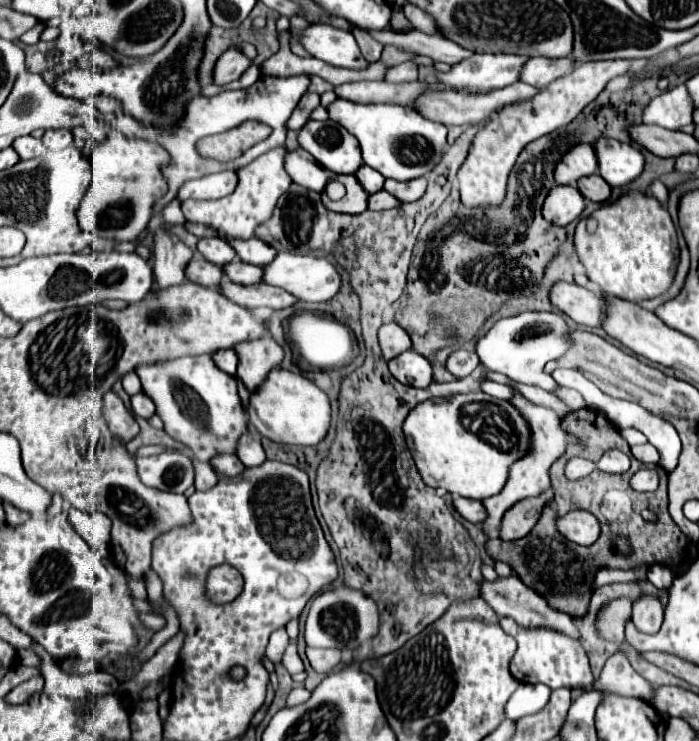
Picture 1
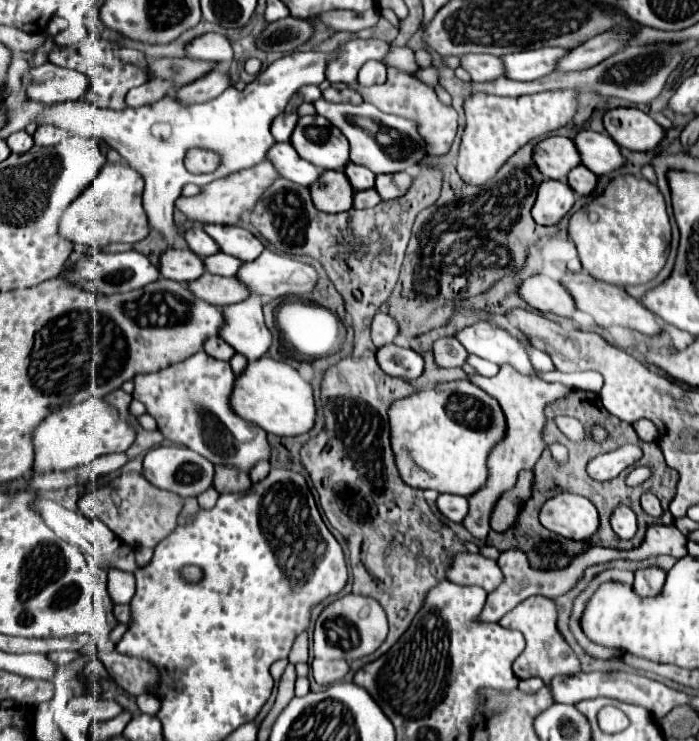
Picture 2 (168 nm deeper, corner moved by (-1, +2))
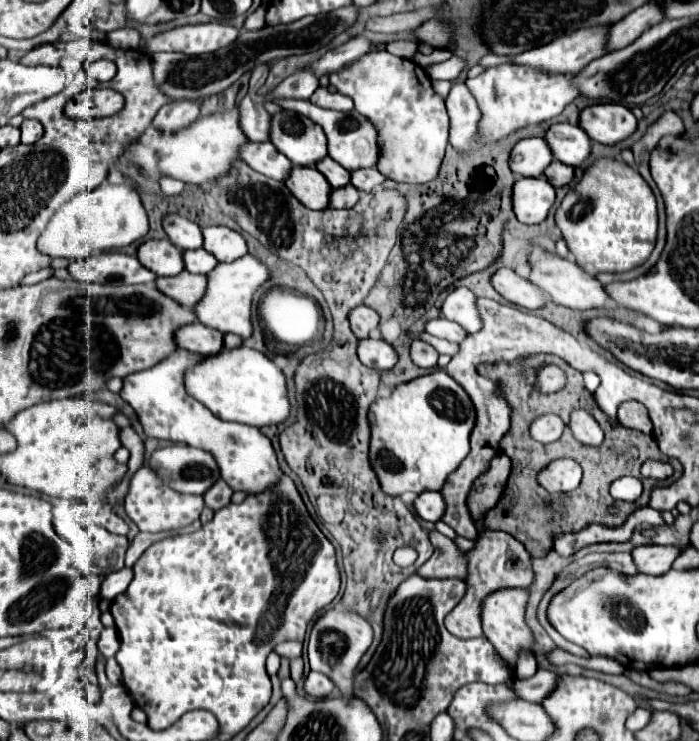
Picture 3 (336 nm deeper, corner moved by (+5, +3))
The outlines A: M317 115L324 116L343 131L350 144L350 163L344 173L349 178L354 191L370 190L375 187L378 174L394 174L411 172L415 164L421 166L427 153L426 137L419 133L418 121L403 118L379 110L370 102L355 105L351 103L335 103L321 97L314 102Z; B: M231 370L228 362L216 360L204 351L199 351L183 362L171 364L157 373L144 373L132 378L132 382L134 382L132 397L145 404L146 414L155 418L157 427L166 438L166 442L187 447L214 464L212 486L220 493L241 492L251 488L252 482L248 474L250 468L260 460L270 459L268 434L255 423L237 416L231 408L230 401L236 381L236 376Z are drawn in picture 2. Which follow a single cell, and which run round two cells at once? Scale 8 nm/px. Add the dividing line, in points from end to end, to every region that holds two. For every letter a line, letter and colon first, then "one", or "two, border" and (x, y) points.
A: two, border (350, 162), (359, 163), (377, 174)
B: two, border (214, 465), (233, 464), (248, 472)

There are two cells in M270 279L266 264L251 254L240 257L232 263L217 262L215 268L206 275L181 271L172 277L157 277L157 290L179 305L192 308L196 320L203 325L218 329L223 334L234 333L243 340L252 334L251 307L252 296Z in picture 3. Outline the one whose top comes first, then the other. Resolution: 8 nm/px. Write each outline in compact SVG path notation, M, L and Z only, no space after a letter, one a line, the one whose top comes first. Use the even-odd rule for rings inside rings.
M248 254L232 263L217 262L206 277L205 296L192 308L196 320L209 328L218 329L223 334L234 333L243 340L248 339L252 334L252 296L270 279L266 264Z
M181 271L172 277L157 277L157 290L185 308L193 308L205 296L207 288L206 275Z

